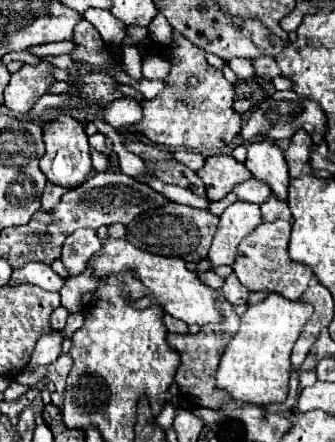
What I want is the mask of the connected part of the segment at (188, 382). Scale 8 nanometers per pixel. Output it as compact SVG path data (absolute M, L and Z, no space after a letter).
M217 291L217 299L215 305L221 313L221 323L209 323L203 325L201 331L197 335L185 333L185 335L177 335L177 333L169 333L167 335L167 343L179 353L181 357L181 365L177 369L177 377L175 383L179 385L181 397L189 399L189 403L197 405L197 407L209 407L209 409L217 409L225 399L229 399L229 395L221 389L215 387L215 371L219 367L219 357L223 355L229 339L237 333L239 329L239 315L233 311L233 307L229 305L229 301L223 297L221 291Z

